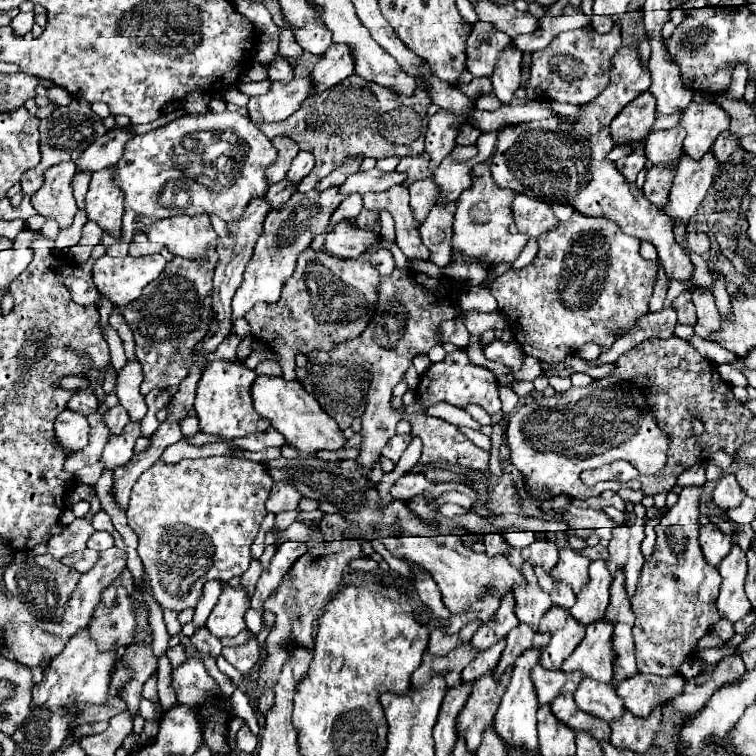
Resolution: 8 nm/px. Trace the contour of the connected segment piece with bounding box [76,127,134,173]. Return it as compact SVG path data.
M114 127L110 129L106 135L98 137L86 151L84 155L80 155L80 159L76 161L76 165L84 171L100 171L106 167L114 167L118 163L118 159L124 153L124 145L132 139L132 131L128 131L128 127Z

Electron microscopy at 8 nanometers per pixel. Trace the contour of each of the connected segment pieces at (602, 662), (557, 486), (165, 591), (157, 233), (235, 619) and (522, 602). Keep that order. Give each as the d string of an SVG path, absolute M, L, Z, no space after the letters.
M600 619L588 625L586 637L574 649L574 653L562 663L564 671L582 671L596 681L612 681L614 667L614 647L612 647L612 627L610 619Z
M604 377L588 387L570 387L568 391L556 393L550 399L538 397L530 405L520 407L510 417L508 445L510 461L524 471L532 491L548 487L552 495L588 499L606 489L618 491L624 485L638 491L640 481L598 483L588 487L580 481L580 473L584 469L596 469L616 459L626 459L642 475L658 473L666 463L668 435L656 427L656 419L652 421L644 391L636 391L632 383Z
M206 457L199 459L182 459L175 464L166 464L156 461L132 487L130 505L126 511L128 525L138 535L138 555L142 559L144 571L148 575L148 585L152 589L152 595L156 603L162 609L182 611L188 607L194 607L202 595L204 583L212 579L232 579L236 575L242 575L248 565L216 565L212 559L214 553L222 557L226 547L232 549L250 549L258 527L262 519L266 517L267 510L264 507L268 499L268 491L272 489L272 479L268 479L268 473L264 467L256 461L248 459L236 459L236 457Z
M174 215L144 227L148 241L164 245L180 257L200 257L208 253L212 241L218 241L208 215Z
M226 585L216 607L212 609L206 629L216 637L234 637L246 629L244 613L250 609L250 595L242 587Z
M530 563L522 565L522 575L526 585L514 585L512 595L516 597L516 615L520 623L528 623L530 627L538 627L538 621L552 607L552 599L538 587L534 567Z

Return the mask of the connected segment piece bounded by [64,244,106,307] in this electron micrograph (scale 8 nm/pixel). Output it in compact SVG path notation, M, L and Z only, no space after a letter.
M98 244L94 246L88 261L86 263L80 263L80 265L74 265L72 277L66 277L64 283L70 289L74 303L78 303L78 305L96 305L98 307L100 293L98 293L98 289L92 283L90 269L93 268L98 257L102 257L105 254L106 248L104 245Z

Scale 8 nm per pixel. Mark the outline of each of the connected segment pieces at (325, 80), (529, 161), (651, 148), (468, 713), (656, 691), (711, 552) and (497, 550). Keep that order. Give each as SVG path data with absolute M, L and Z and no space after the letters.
M332 43L332 47L320 57L318 65L310 73L318 91L334 87L354 73L354 55L346 43Z
M622 45L620 51L616 51L616 55L612 57L612 71L610 71L610 83L608 87L590 103L580 105L580 115L574 117L572 123L570 117L554 117L548 121L538 121L538 123L530 123L528 127L506 127L498 133L498 143L496 143L496 153L492 157L492 177L496 179L496 183L504 189L512 189L516 193L524 193L524 195L532 195L536 199L542 199L546 203L568 203L572 205L578 213L582 213L584 217L604 217L604 219L612 219L618 229L626 235L638 237L642 241L650 241L656 251L658 251L658 259L666 271L666 275L670 279L678 279L678 281L688 281L692 277L694 265L688 259L686 251L676 243L674 233L672 233L672 219L668 215L664 215L664 211L660 207L656 207L654 203L650 203L644 193L636 187L636 183L630 183L624 179L624 175L616 169L616 165L608 159L608 153L614 149L614 141L610 137L610 121L640 93L650 89L650 75L648 69L642 67L640 61L640 53L636 47L632 45Z
M684 129L650 133L646 139L648 161L652 165L666 165L668 169L672 169L682 153L682 141L684 141Z
M488 671L474 681L474 689L458 715L458 733L466 737L468 749L474 753L482 741L484 729L492 723L502 697L502 683Z
M636 673L616 685L616 693L624 699L624 707L638 715L646 717L650 715L652 707L662 707L668 699L682 693L684 677L674 675L668 679L660 679L654 675L642 675Z
M706 523L700 527L700 547L704 551L704 557L710 565L718 565L724 555L728 555L732 541L730 535L724 535L716 523Z
M486 533L482 535L482 543L488 555L506 555L508 551L508 543L504 541L502 533Z

